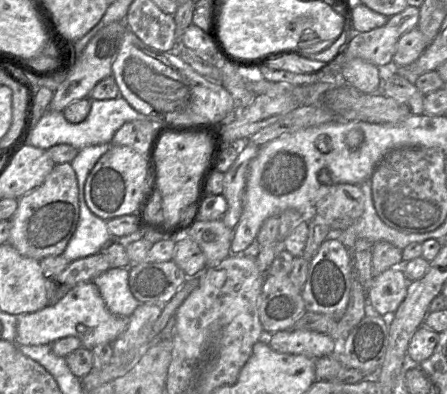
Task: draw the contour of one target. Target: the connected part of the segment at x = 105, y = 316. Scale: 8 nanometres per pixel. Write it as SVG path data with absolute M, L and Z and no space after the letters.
M82 282L72 288L56 304L29 314L17 316L17 345L45 345L65 337L78 338L82 347L92 350L104 343L112 344L126 329L127 317L112 314L106 307L98 287L93 282Z

